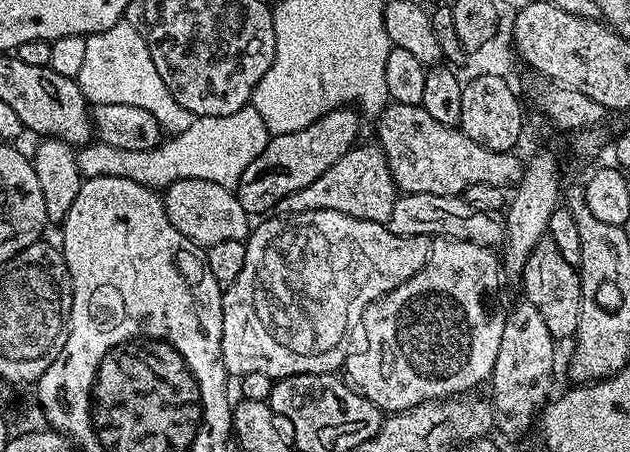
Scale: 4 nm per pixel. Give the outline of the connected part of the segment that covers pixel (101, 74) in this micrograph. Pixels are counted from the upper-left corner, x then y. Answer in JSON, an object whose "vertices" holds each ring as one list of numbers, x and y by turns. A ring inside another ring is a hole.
{"vertices":[[125,20,114,22,112,28,97,30,86,38,84,64,76,77,82,95,87,103,130,104,133,107,144,108,159,122,161,129,167,135,173,136,184,132,195,118,184,104,172,96,168,84,160,80,160,72,156,72,156,64,152,64,152,52,148,52,148,44,144,44,144,36,132,28]]}

